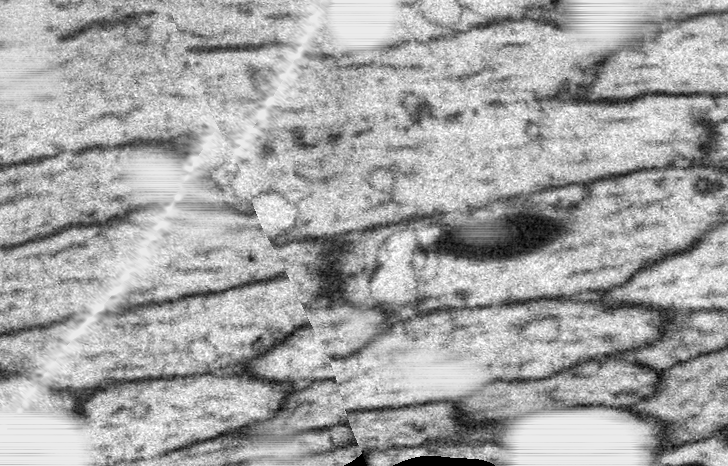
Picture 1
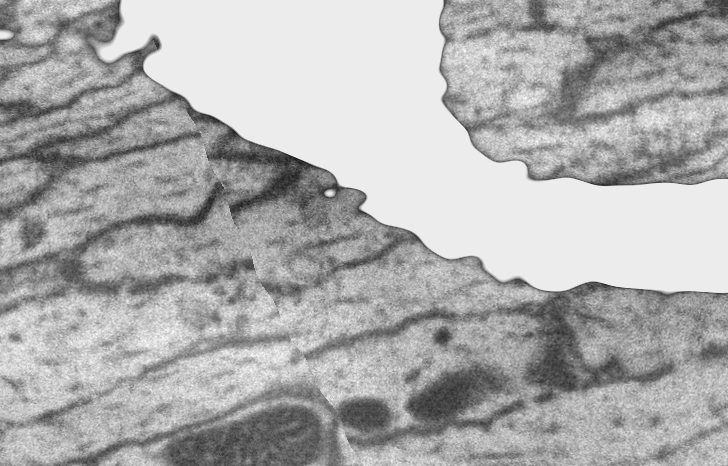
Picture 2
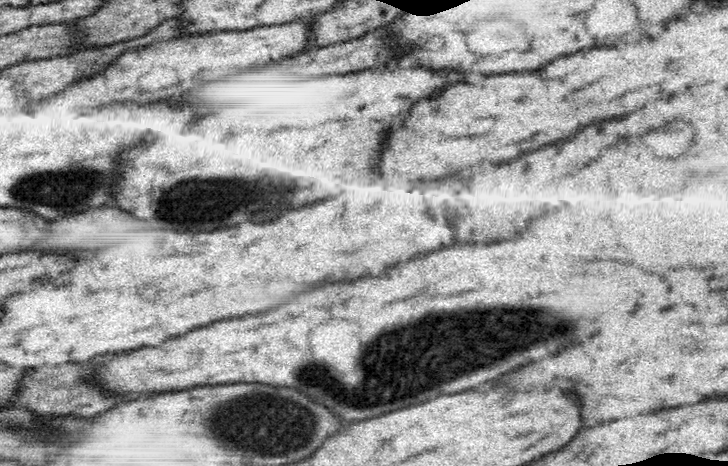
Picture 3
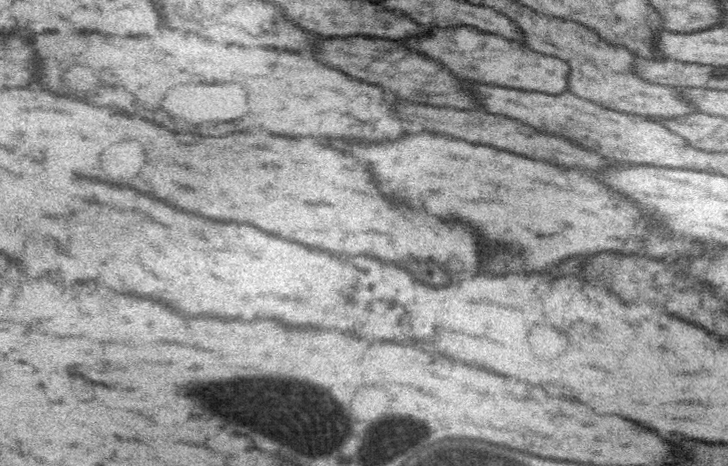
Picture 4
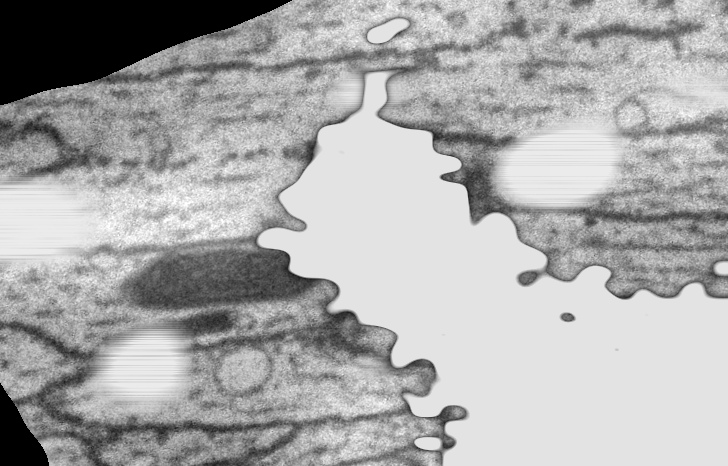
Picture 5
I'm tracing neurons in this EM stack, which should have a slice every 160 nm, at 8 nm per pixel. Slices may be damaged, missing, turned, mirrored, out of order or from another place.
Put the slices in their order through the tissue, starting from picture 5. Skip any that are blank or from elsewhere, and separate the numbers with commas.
5, 1, 2, 4, 3

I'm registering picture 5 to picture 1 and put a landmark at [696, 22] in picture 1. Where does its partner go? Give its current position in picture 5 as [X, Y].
[24, 115]

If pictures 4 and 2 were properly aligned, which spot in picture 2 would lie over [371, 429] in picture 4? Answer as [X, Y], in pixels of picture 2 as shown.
[383, 406]

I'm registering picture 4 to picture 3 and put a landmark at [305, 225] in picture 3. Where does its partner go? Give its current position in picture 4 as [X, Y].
[402, 275]

